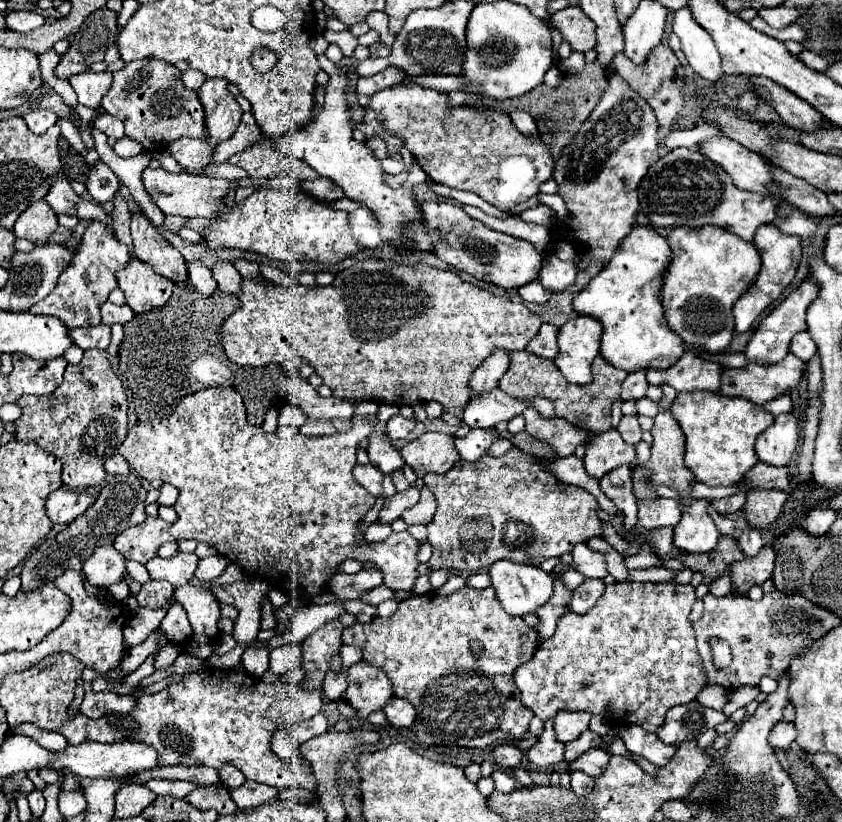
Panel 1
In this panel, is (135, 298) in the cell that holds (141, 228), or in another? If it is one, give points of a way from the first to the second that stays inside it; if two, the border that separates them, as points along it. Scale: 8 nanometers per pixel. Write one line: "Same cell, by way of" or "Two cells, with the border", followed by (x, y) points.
Two cells, with the border (133, 257), (137, 261), (149, 265), (156, 274), (168, 278), (175, 285)

